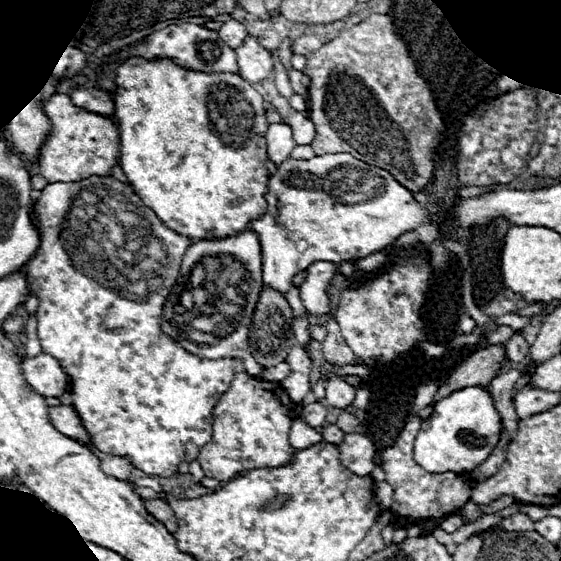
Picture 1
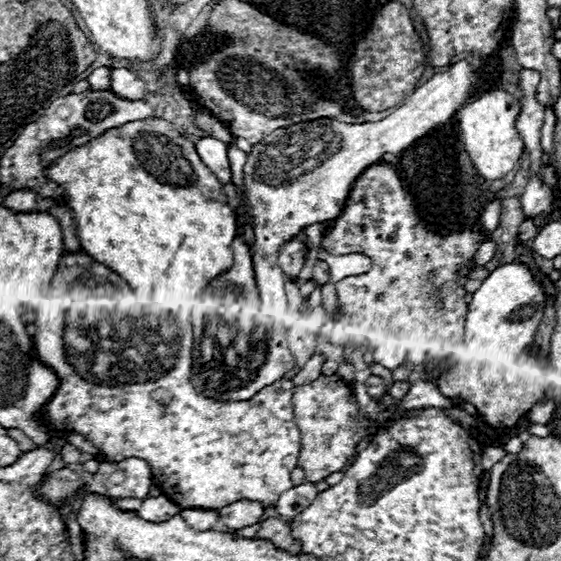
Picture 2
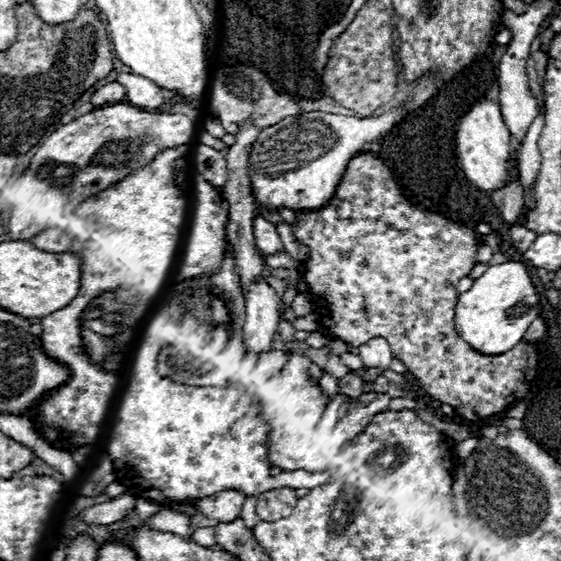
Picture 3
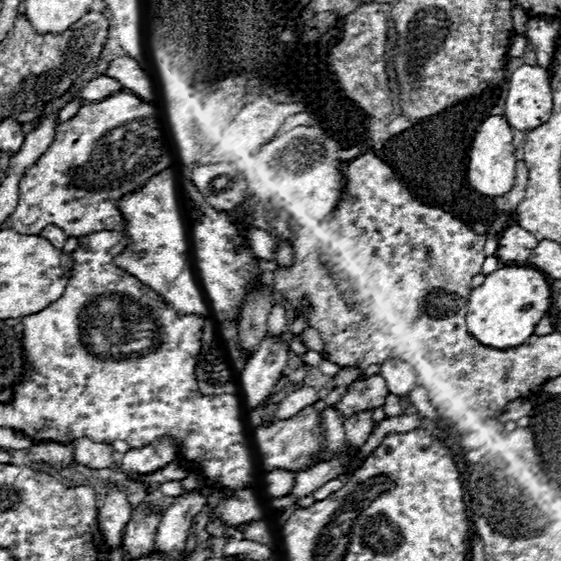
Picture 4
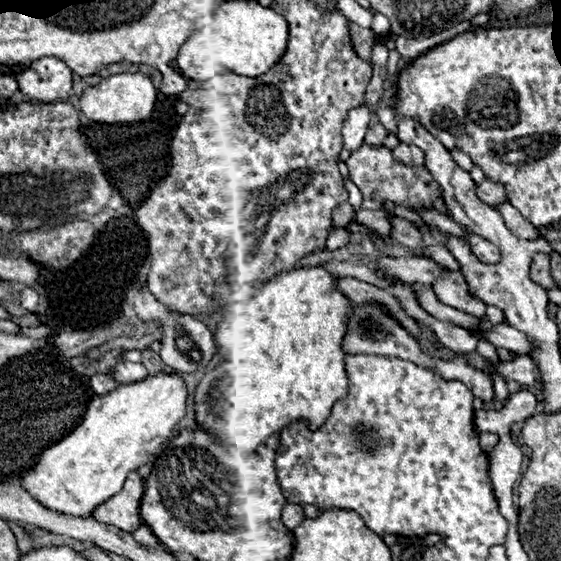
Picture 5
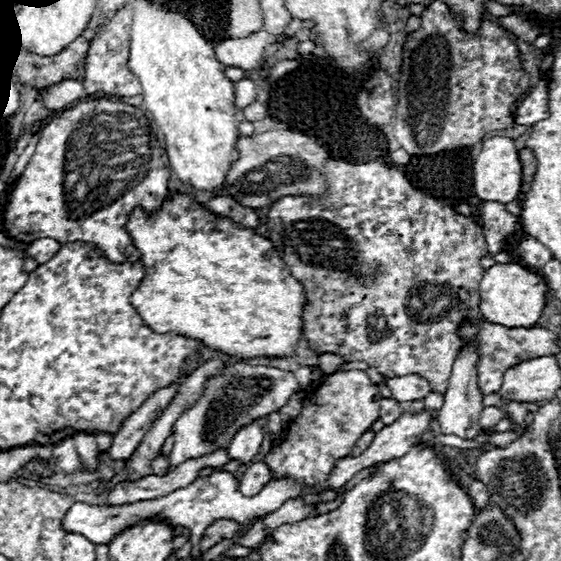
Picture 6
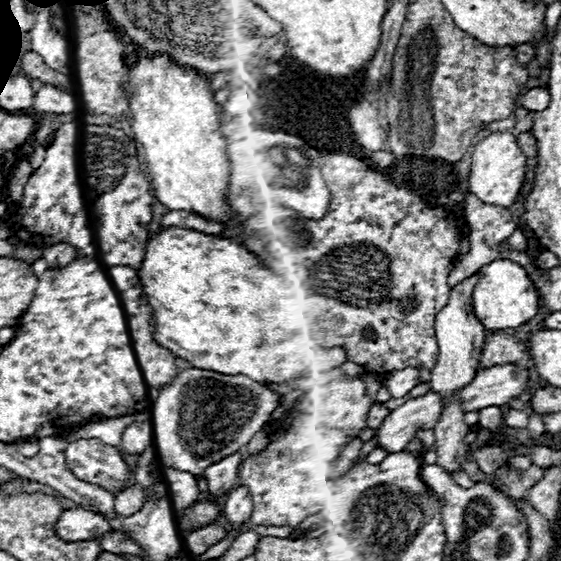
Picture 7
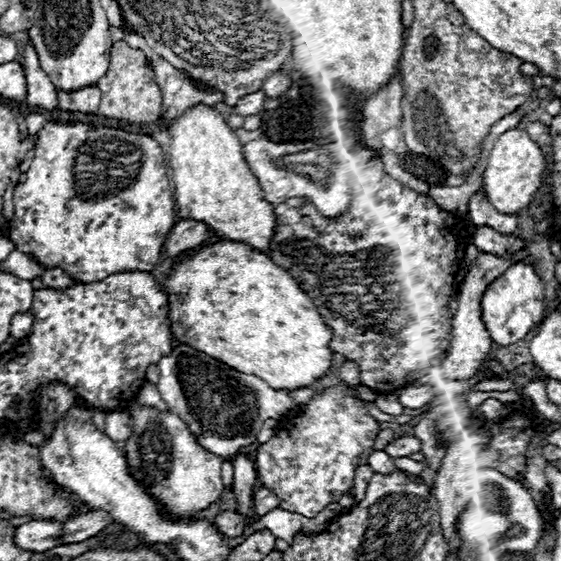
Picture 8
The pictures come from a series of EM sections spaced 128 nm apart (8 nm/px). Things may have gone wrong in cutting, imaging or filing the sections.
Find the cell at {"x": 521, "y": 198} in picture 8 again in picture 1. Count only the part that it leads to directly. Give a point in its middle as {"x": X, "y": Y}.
{"x": 539, "y": 265}

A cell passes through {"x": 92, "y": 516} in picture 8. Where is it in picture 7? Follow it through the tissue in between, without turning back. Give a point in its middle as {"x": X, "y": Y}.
{"x": 129, "y": 503}

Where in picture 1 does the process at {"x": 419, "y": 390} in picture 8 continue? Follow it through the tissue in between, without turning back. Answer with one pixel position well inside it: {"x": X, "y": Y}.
{"x": 339, "y": 395}

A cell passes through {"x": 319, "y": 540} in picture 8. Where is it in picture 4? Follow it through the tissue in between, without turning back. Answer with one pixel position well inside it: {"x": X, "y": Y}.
{"x": 392, "y": 545}

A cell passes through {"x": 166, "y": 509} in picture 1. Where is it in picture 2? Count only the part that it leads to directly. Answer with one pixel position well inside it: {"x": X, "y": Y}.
{"x": 279, "y": 534}

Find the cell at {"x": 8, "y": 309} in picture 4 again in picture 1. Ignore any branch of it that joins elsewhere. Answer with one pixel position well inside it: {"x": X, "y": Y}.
{"x": 81, "y": 144}

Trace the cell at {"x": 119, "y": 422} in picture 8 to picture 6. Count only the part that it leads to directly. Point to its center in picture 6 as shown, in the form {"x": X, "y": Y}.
{"x": 125, "y": 442}

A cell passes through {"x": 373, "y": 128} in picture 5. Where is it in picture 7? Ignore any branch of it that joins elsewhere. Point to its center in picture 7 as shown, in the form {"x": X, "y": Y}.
{"x": 377, "y": 416}

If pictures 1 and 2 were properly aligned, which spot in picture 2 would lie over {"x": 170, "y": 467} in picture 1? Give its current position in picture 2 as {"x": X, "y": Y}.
{"x": 281, "y": 493}

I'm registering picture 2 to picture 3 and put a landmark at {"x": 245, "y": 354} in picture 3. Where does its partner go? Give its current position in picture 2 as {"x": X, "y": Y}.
{"x": 274, "y": 373}

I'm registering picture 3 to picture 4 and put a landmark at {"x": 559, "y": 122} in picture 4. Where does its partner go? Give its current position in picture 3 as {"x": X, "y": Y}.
{"x": 552, "y": 116}

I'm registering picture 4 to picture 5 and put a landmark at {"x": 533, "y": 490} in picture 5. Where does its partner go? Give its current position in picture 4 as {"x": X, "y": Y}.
{"x": 21, "y": 481}

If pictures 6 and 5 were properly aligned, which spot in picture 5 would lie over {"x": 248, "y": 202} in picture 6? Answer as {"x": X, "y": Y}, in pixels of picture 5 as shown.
{"x": 209, "y": 339}

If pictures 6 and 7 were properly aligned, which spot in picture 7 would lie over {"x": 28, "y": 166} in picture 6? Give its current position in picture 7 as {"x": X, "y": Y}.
{"x": 39, "y": 166}

